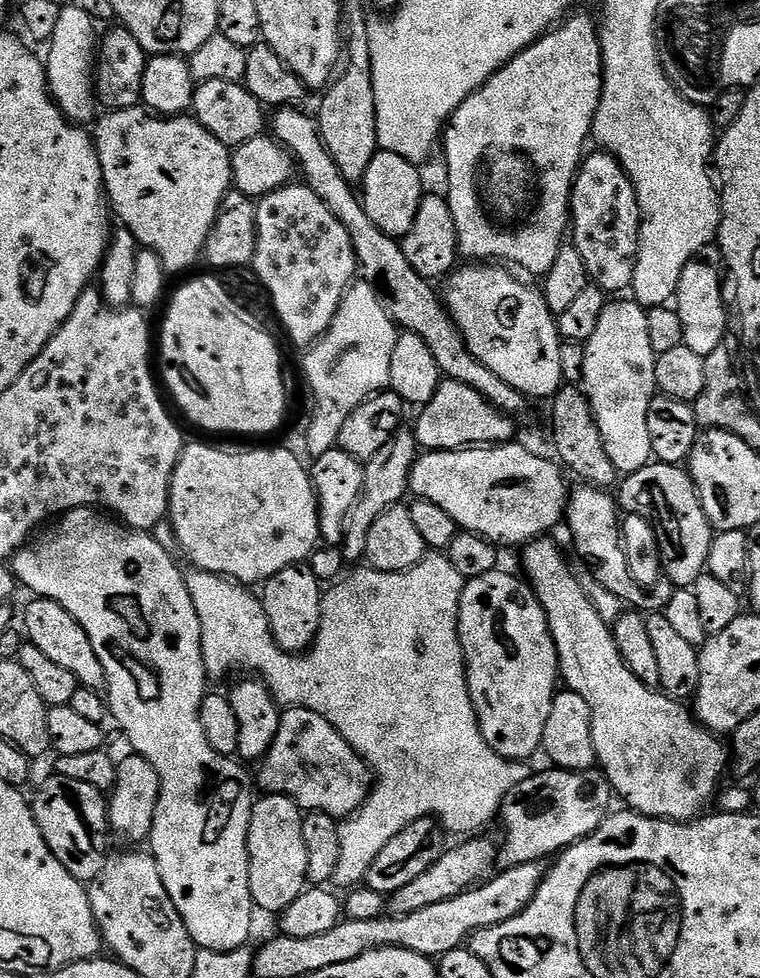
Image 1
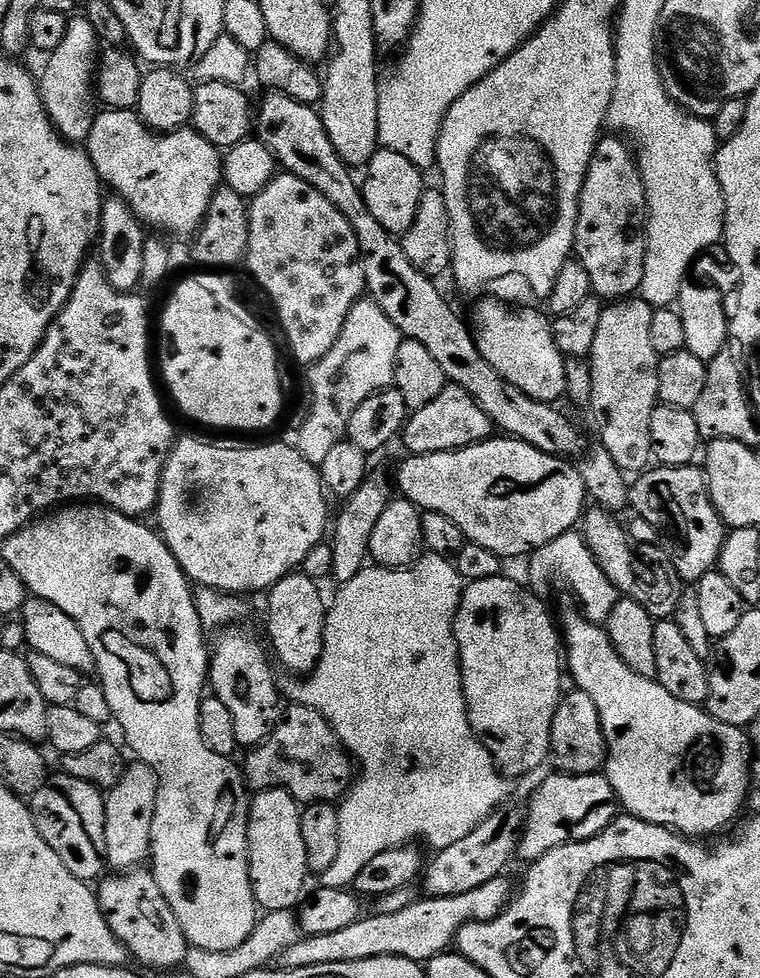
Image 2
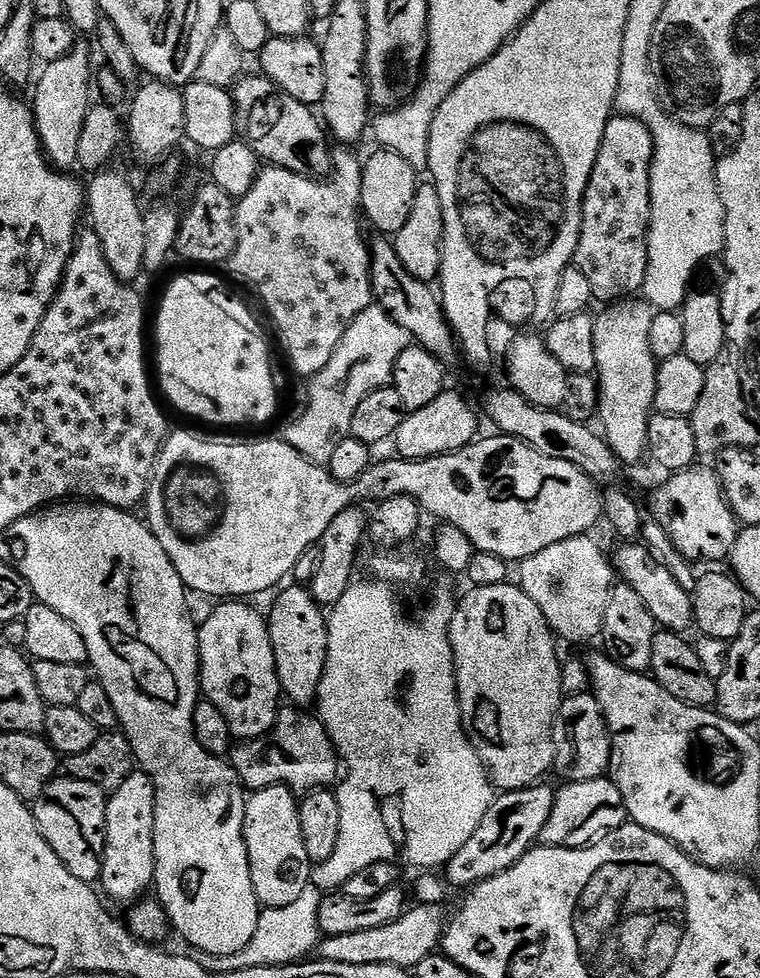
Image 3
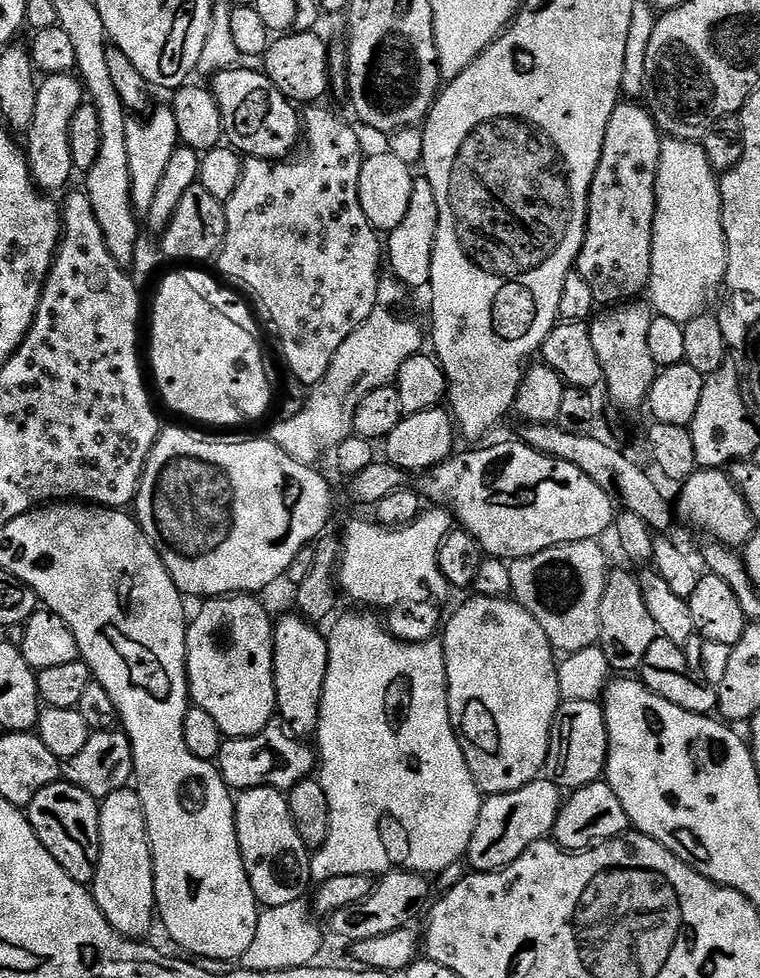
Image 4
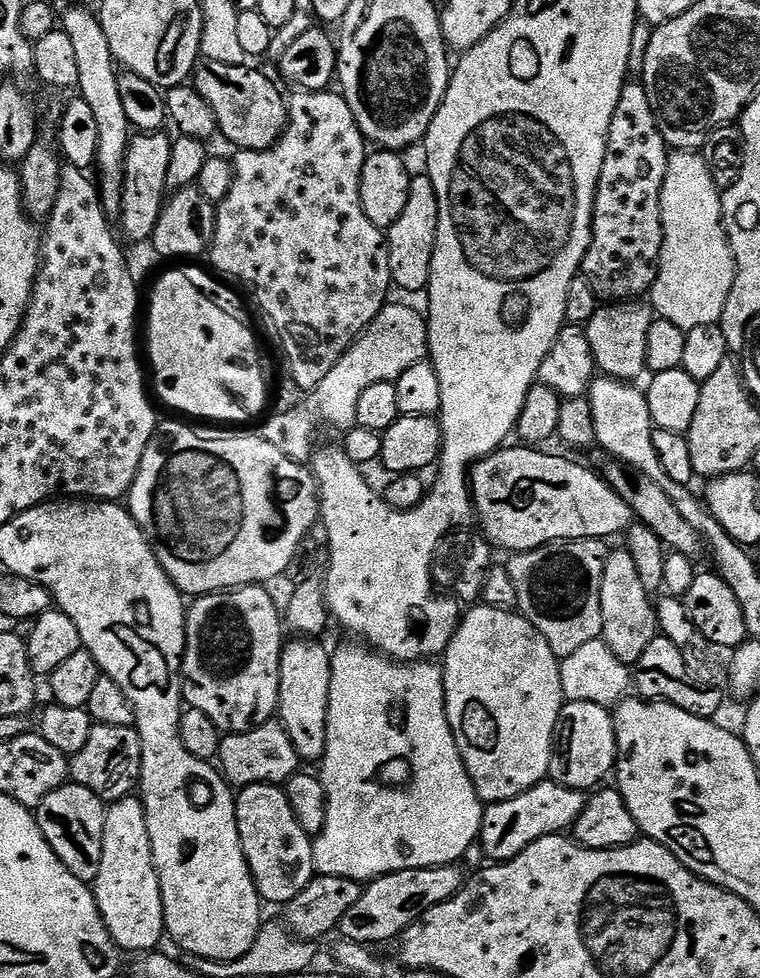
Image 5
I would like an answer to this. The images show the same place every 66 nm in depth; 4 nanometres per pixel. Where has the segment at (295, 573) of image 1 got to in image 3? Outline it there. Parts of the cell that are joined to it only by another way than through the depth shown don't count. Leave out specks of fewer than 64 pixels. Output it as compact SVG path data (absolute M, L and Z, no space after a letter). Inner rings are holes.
M285 587L285 592L273 602L272 609L267 609L270 646L274 646L274 662L281 693L287 699L289 696L293 705L312 706L317 703L322 674L326 670L328 621L325 609L307 587L291 587Z

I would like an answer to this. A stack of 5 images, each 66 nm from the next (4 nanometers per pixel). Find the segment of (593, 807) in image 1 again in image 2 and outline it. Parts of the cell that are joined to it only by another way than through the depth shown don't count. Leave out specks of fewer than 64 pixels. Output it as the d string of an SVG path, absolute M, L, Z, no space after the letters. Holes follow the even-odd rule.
M591 772L581 776L555 774L548 776L536 788L528 800L524 835L520 838L519 859L535 862L541 860L550 850L564 844L577 844L594 838L612 825L618 815L618 801L610 786L607 775Z

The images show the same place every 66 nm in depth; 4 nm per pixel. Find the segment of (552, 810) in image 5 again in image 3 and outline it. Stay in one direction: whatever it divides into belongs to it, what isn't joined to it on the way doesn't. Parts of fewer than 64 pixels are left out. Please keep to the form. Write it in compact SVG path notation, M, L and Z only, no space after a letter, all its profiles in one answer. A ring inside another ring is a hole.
M537 782L530 788L520 788L517 792L505 792L493 799L490 810L486 810L486 818L482 818L478 830L470 834L470 842L466 842L466 846L462 846L462 850L458 850L458 854L454 854L454 858L450 858L450 862L446 865L446 880L453 889L467 890L473 884L480 884L484 880L502 874L519 862L543 837L544 827L550 818L550 810L554 810L556 801L556 792L548 789L546 785L547 783Z

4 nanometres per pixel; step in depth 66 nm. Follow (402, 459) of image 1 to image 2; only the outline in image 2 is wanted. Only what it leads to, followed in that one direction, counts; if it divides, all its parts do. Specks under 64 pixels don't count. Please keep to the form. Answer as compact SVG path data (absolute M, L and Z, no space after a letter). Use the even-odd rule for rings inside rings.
M369 471L368 476L354 490L354 494L343 501L340 513L335 513L334 523L330 528L330 543L334 552L334 566L332 567L331 579L337 585L350 582L350 578L358 578L360 571L369 563L370 557L370 534L378 518L382 518L382 510L394 499L394 484L384 472Z

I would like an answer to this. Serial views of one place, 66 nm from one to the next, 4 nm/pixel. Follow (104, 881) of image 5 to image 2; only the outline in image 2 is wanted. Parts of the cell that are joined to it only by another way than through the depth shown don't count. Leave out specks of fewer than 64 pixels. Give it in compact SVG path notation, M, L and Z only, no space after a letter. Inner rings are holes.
M139 762L127 765L118 786L107 789L104 809L106 810L106 850L104 859L109 869L123 874L136 870L149 859L152 850L152 827L154 810L158 802L158 778L150 766Z

